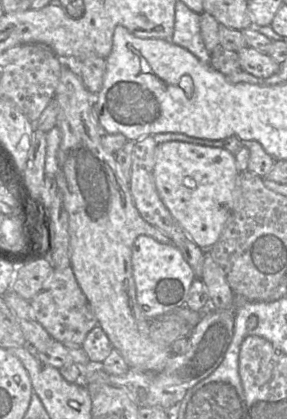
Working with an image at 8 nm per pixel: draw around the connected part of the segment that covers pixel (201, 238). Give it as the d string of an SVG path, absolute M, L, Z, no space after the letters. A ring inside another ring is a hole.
M172 141L158 144L153 155L153 178L162 202L202 250L218 241L228 221L238 173L234 155L223 148Z

